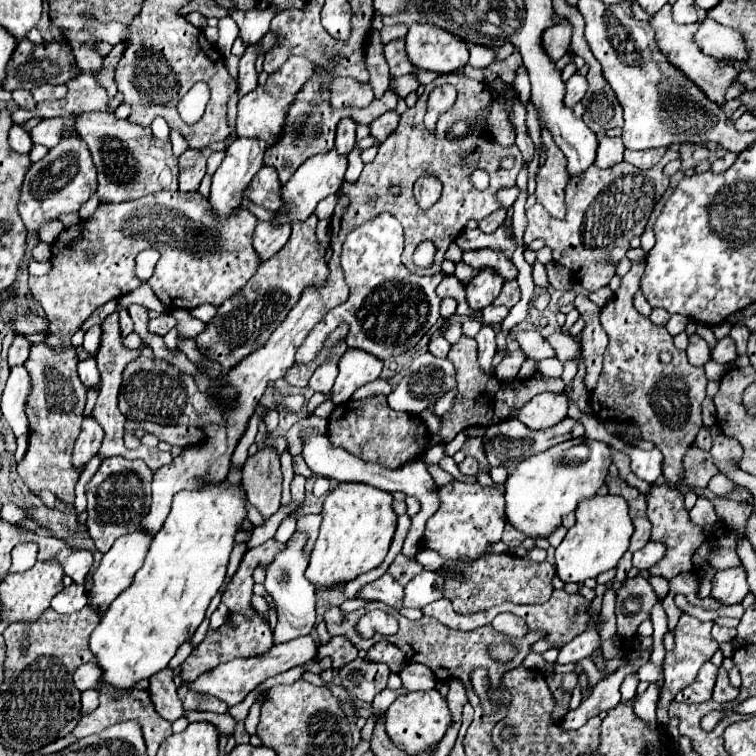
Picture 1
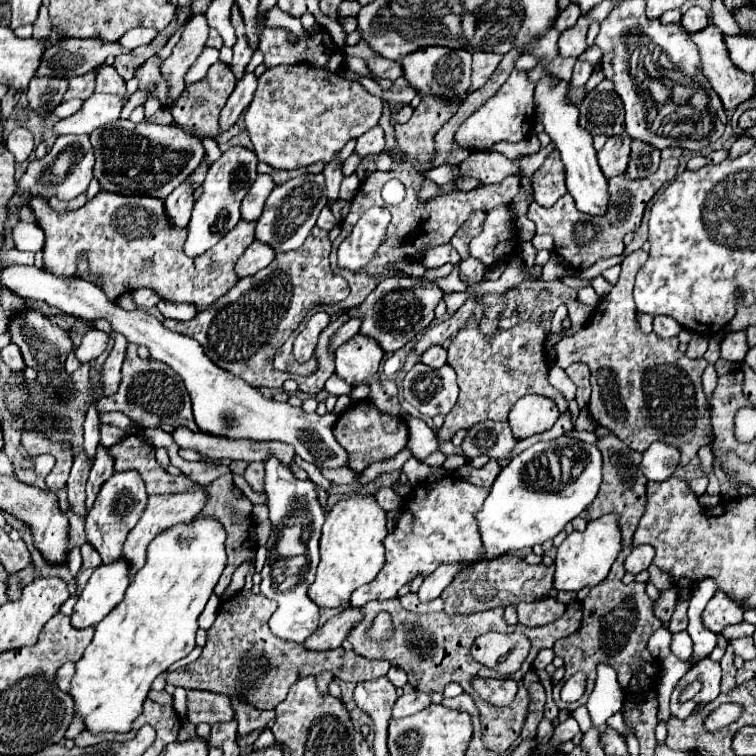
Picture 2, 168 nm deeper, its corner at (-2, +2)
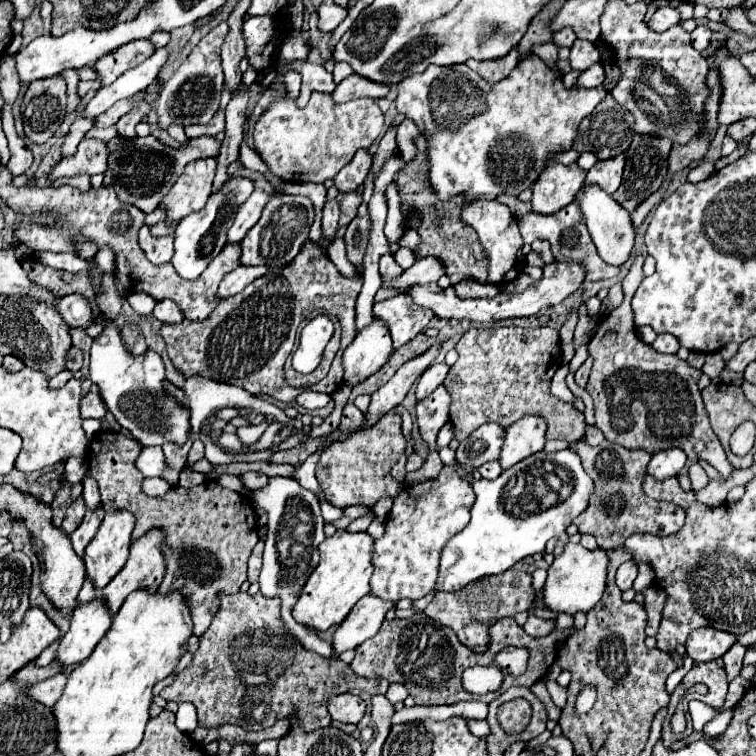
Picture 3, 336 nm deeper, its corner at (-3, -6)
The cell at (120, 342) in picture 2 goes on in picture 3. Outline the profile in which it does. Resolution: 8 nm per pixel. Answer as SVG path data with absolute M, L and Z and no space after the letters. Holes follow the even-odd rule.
M92 385L88 395L80 403L80 415L82 415L82 419L86 419L86 417L102 419L106 413L108 413L108 409L106 409L106 403L100 395L100 389L98 389L98 385Z

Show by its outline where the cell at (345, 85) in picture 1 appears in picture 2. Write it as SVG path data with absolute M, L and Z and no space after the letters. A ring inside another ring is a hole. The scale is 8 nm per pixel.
M311 63L277 65L259 77L259 87L251 105L245 111L245 127L253 141L253 151L259 161L275 169L301 169L313 163L331 163L347 141L361 137L367 129L375 127L383 113L383 99L373 97L363 85L347 81L329 69L319 69Z

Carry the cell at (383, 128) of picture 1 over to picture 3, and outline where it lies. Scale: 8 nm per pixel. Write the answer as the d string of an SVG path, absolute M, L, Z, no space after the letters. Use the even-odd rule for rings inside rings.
M360 149L356 151L354 159L334 177L334 185L338 187L340 193L356 191L364 183L370 167L372 167L372 153L368 149Z

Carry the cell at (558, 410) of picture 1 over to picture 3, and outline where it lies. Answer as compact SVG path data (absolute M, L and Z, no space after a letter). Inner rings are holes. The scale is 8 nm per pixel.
M524 415L506 429L506 439L500 453L500 465L504 469L518 461L542 451L546 443L546 419L540 415Z

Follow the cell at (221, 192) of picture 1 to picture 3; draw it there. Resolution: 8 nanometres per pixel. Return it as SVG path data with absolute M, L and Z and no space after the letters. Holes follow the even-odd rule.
M230 177L226 183L222 183L222 187L218 191L214 191L208 197L202 211L196 211L180 221L180 225L174 231L174 257L172 257L172 265L176 267L180 277L196 279L208 267L208 263L222 251L222 247L226 245L228 229L234 223L236 211L250 197L252 191L254 191L252 179Z

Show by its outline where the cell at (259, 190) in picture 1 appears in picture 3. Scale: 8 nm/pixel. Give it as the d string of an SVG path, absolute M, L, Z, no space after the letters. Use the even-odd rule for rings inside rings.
M254 189L254 193L250 195L250 199L238 207L234 225L228 231L228 243L244 239L244 235L258 223L260 215L262 215L262 209L268 203L268 199L270 199L270 195L266 191Z

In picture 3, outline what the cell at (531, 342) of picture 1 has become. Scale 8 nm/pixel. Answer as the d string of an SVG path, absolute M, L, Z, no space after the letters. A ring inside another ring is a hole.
M636 255L628 275L622 281L622 305L602 317L594 337L588 343L588 355L594 359L594 365L586 391L594 401L596 427L608 441L630 451L642 449L646 453L656 453L662 449L680 447L686 451L690 461L708 461L724 479L728 479L734 473L734 467L726 459L720 439L710 427L698 389L702 371L690 367L678 355L658 353L652 345L638 337L630 301L644 279L642 263L644 257Z

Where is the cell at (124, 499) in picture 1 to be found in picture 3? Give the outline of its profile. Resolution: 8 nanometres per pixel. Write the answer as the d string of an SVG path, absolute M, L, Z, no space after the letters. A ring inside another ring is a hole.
M126 509L112 511L102 519L96 537L84 551L86 575L94 581L96 589L104 589L108 581L112 581L112 577L124 567L134 525L136 517Z

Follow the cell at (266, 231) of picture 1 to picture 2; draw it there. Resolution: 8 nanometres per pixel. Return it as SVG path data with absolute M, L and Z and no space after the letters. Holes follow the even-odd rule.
M253 241L247 247L247 251L239 257L239 261L235 263L235 275L239 279L247 277L247 275L253 275L259 269L265 269L273 259L275 259L275 251L271 247L267 247L265 243Z

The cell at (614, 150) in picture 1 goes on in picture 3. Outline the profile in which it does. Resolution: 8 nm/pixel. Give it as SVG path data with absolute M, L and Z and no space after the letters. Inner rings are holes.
M616 155L606 161L598 161L588 173L586 173L586 185L596 183L606 193L614 193L622 183L622 171L624 171L624 155Z

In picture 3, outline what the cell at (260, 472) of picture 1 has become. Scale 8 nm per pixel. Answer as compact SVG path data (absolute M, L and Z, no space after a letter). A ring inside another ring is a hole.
M244 473L242 475L242 483L246 485L246 489L254 491L254 489L260 489L268 483L268 477L262 475L262 473Z

